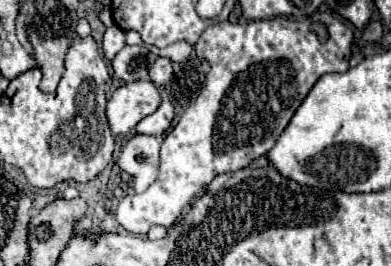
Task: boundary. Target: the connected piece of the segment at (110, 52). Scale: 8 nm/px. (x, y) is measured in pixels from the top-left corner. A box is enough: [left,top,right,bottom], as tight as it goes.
[104,25,126,59]

